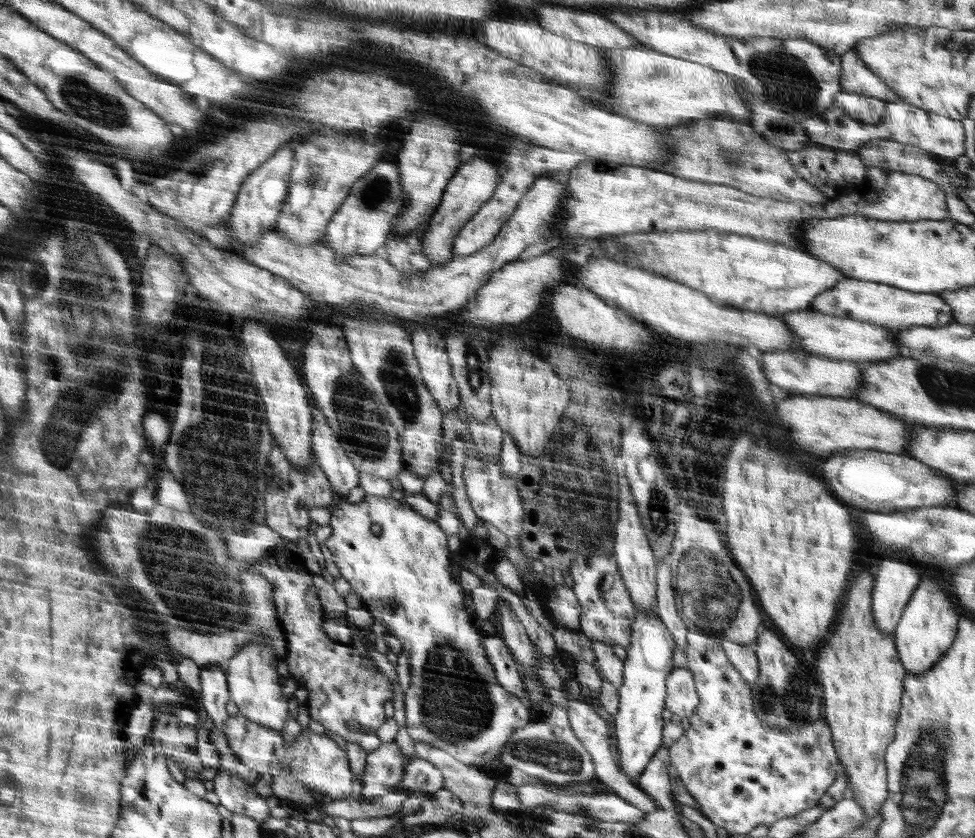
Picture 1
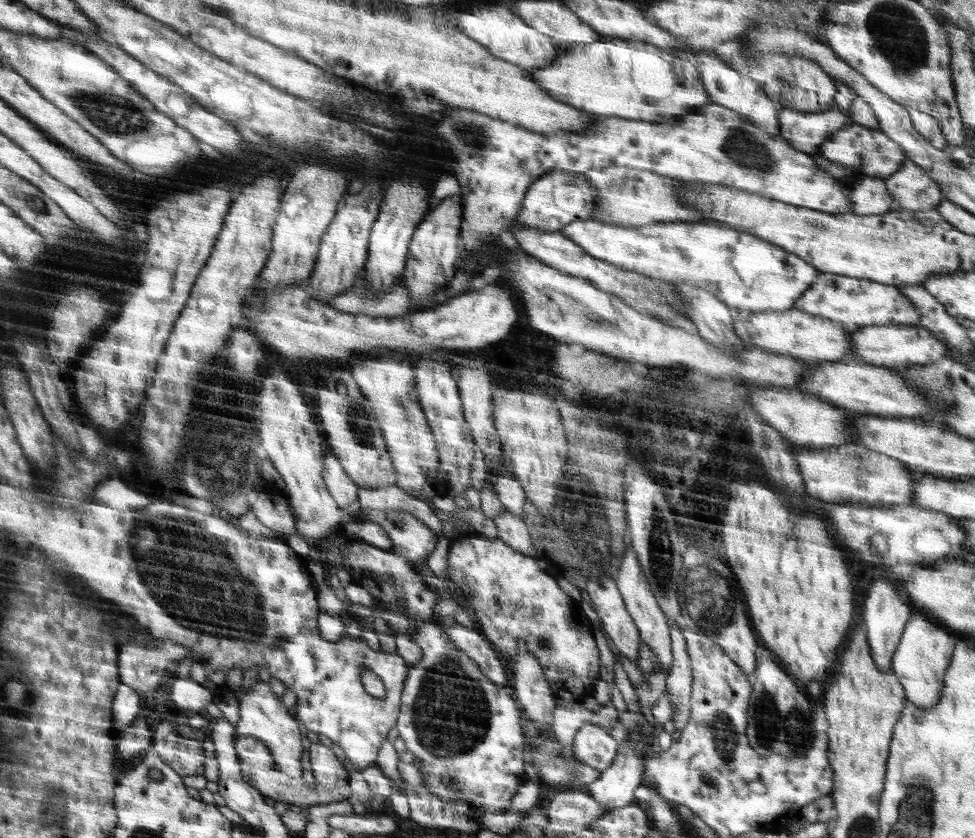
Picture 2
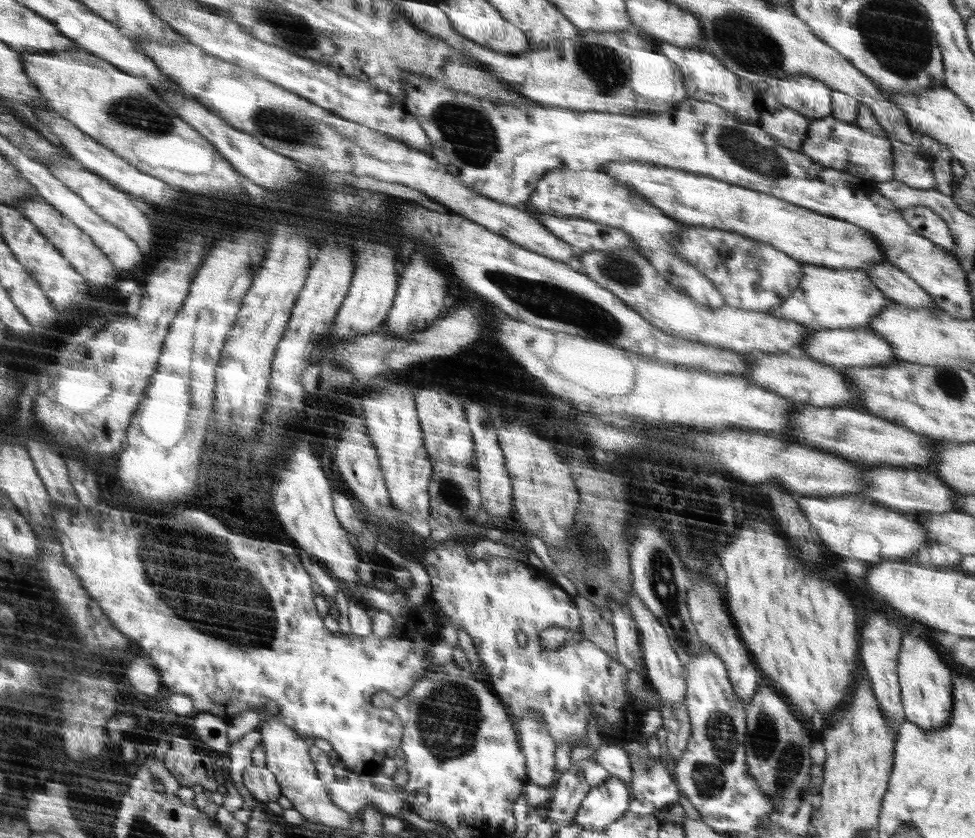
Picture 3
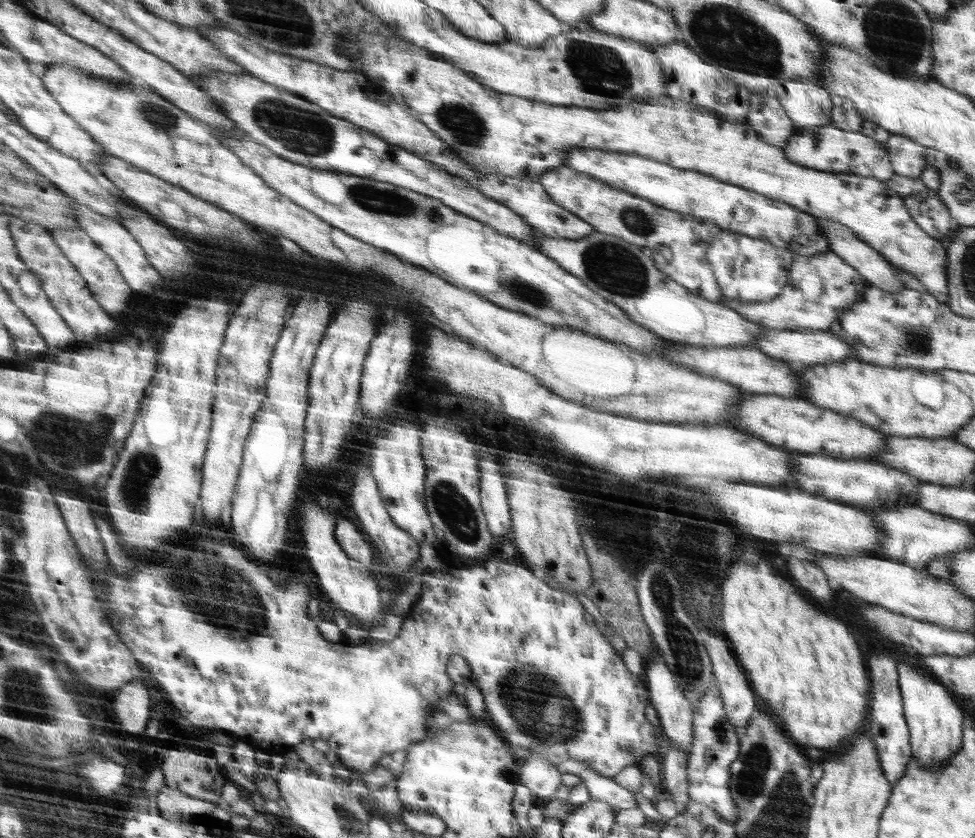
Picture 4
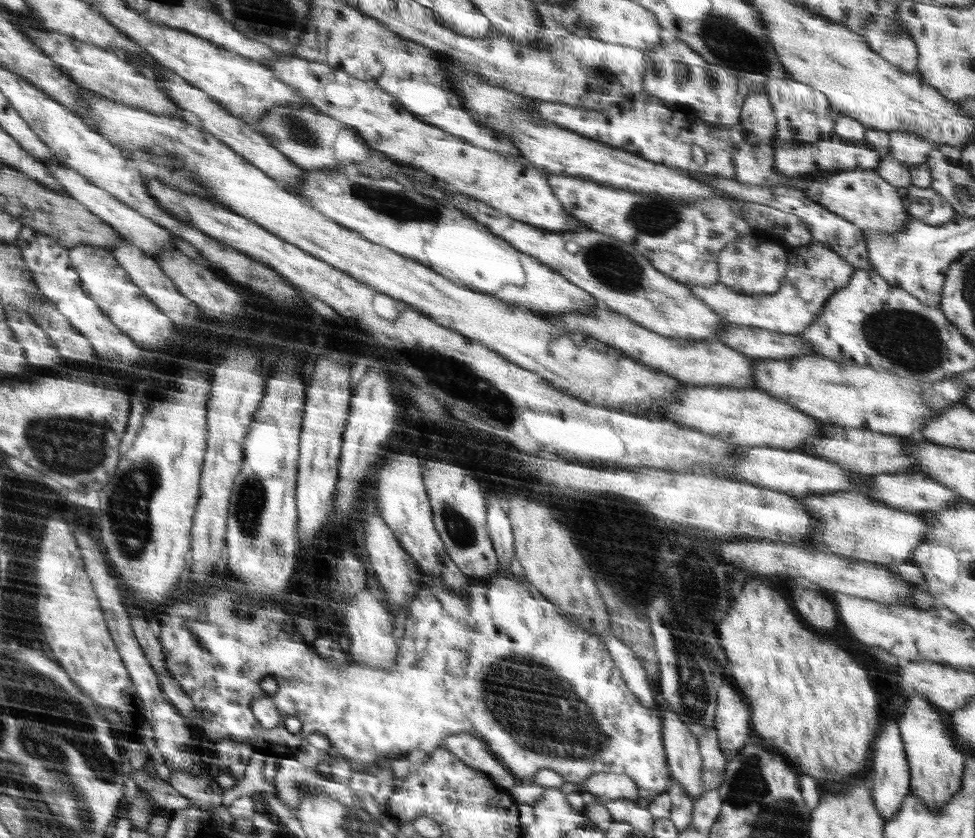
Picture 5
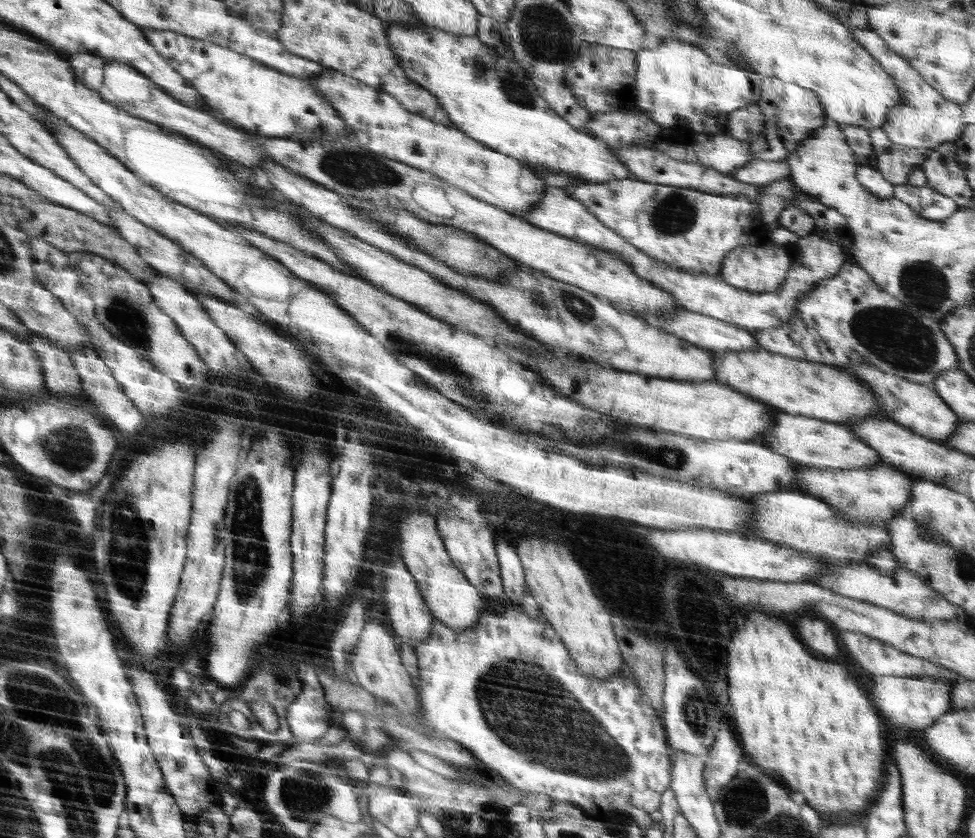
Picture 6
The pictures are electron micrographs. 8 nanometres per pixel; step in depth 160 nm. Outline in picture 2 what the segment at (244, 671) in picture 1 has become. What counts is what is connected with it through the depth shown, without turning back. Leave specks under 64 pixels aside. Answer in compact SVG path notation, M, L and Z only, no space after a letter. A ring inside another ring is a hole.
M258 680L253 687L246 689L246 693L239 703L239 715L240 719L233 734L234 742L239 736L255 736L269 748L276 769L292 778L303 776L302 736L300 736L298 724L288 714L288 710L280 704L280 698L276 698L268 683Z

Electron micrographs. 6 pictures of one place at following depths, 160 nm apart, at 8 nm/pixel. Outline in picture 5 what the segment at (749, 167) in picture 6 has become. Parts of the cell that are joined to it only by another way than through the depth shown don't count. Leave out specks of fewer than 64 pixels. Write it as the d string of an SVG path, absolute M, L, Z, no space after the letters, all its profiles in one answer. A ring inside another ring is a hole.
M832 132L827 138L822 138L816 142L776 146L775 158L774 168L778 174L782 176L806 176L807 174L831 174L852 169L870 169L874 171L884 157L878 155L876 150L872 150L865 142L854 143L842 140Z

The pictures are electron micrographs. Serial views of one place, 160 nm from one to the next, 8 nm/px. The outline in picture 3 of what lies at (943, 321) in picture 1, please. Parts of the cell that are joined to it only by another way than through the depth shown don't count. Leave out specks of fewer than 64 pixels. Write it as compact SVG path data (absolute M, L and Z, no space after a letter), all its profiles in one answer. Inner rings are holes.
M801 263L803 275L786 300L768 312L778 318L799 322L814 331L866 326L870 319L894 301L874 286L864 270L828 268Z

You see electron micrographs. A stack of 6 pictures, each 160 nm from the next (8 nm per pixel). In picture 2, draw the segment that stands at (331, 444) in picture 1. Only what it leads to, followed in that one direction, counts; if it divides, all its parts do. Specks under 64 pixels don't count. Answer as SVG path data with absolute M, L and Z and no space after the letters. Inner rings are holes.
M329 448L324 458L323 477L326 489L341 509L347 510L354 501L358 500L358 487L344 472L338 457Z

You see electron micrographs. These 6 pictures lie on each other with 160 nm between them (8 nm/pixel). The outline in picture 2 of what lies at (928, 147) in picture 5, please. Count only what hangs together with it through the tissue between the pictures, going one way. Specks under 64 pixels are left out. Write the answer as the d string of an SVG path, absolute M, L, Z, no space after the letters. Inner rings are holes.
M909 159L884 182L893 196L893 210L927 211L944 199L936 182Z

